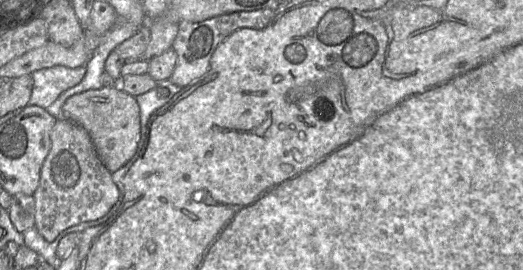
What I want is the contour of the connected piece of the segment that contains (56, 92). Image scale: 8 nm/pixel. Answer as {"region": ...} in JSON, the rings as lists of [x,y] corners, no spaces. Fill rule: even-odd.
{"region":[[[85,63],[76,68],[57,65],[34,71],[29,104],[48,108],[64,91],[80,83],[86,70]]]}

